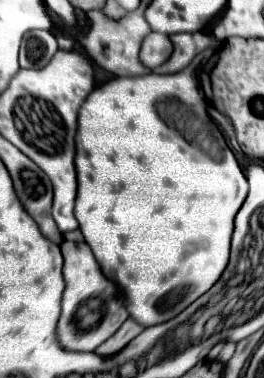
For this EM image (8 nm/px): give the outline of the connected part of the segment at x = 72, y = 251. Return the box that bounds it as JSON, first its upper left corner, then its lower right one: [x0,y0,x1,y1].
[56,242,128,352]

